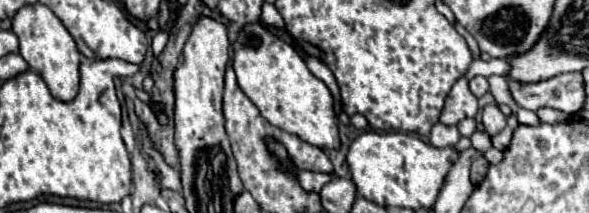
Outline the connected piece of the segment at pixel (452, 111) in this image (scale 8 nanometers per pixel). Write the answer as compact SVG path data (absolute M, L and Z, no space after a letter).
M466 73L464 77L460 77L452 91L446 97L446 105L442 109L442 115L439 117L439 122L444 125L456 125L458 121L466 119L466 117L474 117L478 113L478 99L470 93L468 81L474 75Z

